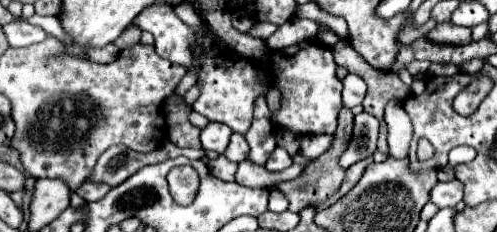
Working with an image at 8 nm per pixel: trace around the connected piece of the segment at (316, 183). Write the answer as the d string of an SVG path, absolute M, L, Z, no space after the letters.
M341 109L339 113L339 127L335 131L335 141L333 145L329 147L329 151L325 151L321 157L317 157L299 177L287 181L287 183L279 183L275 187L279 187L281 193L285 193L289 205L291 205L291 211L299 213L299 209L307 207L307 205L321 205L325 199L329 199L341 185L343 177L345 177L345 169L339 165L339 157L345 153L349 141L351 141L351 135L353 135L353 113L349 109Z

